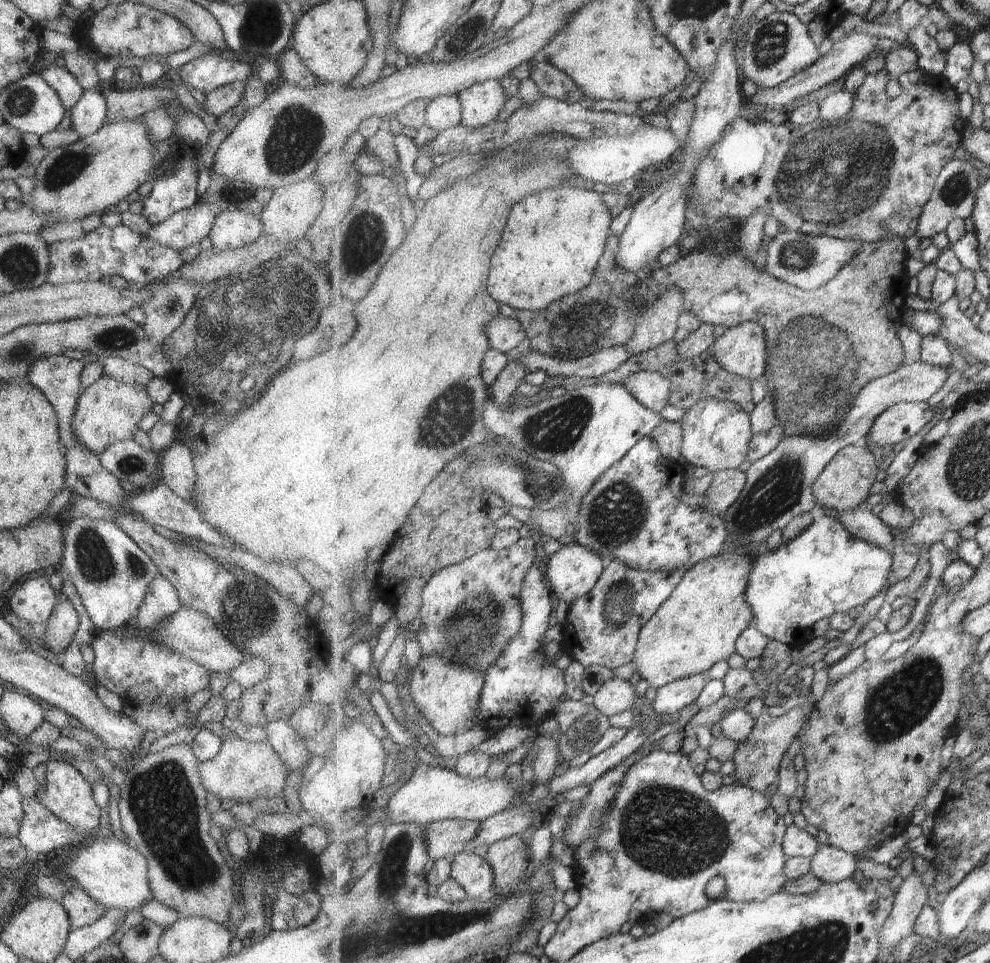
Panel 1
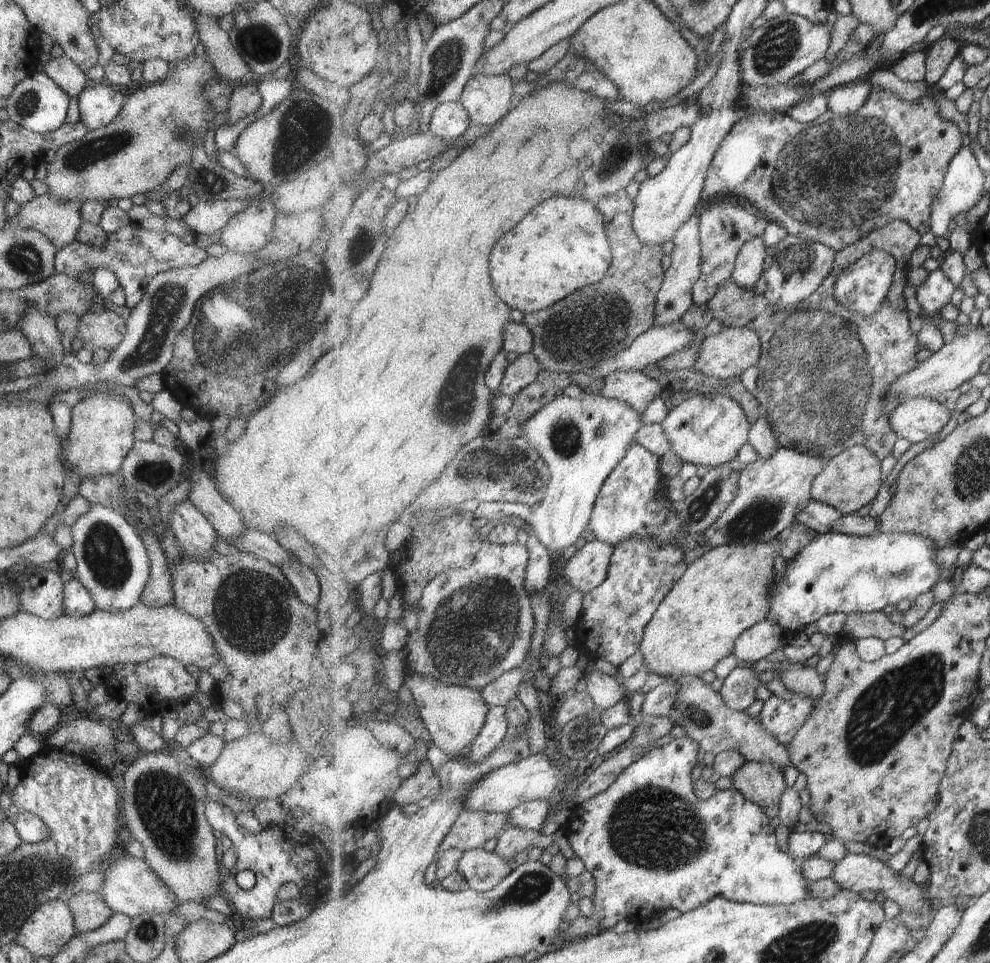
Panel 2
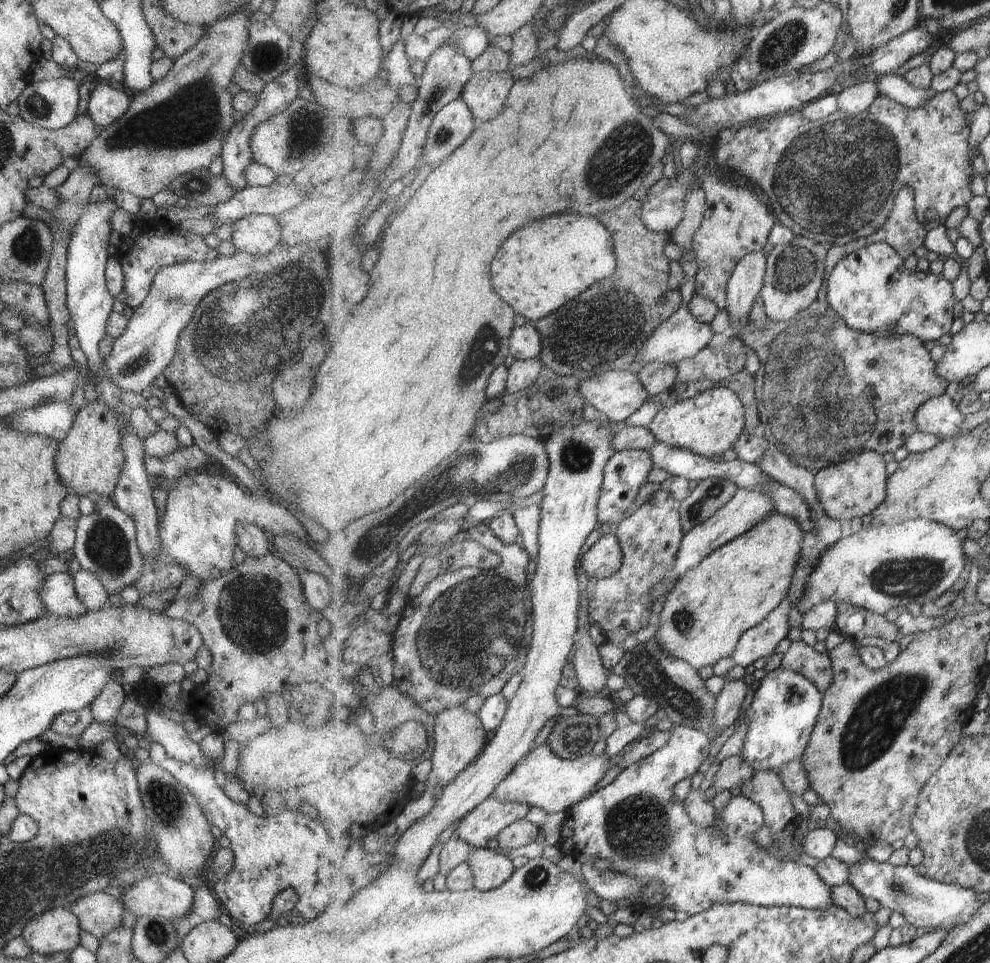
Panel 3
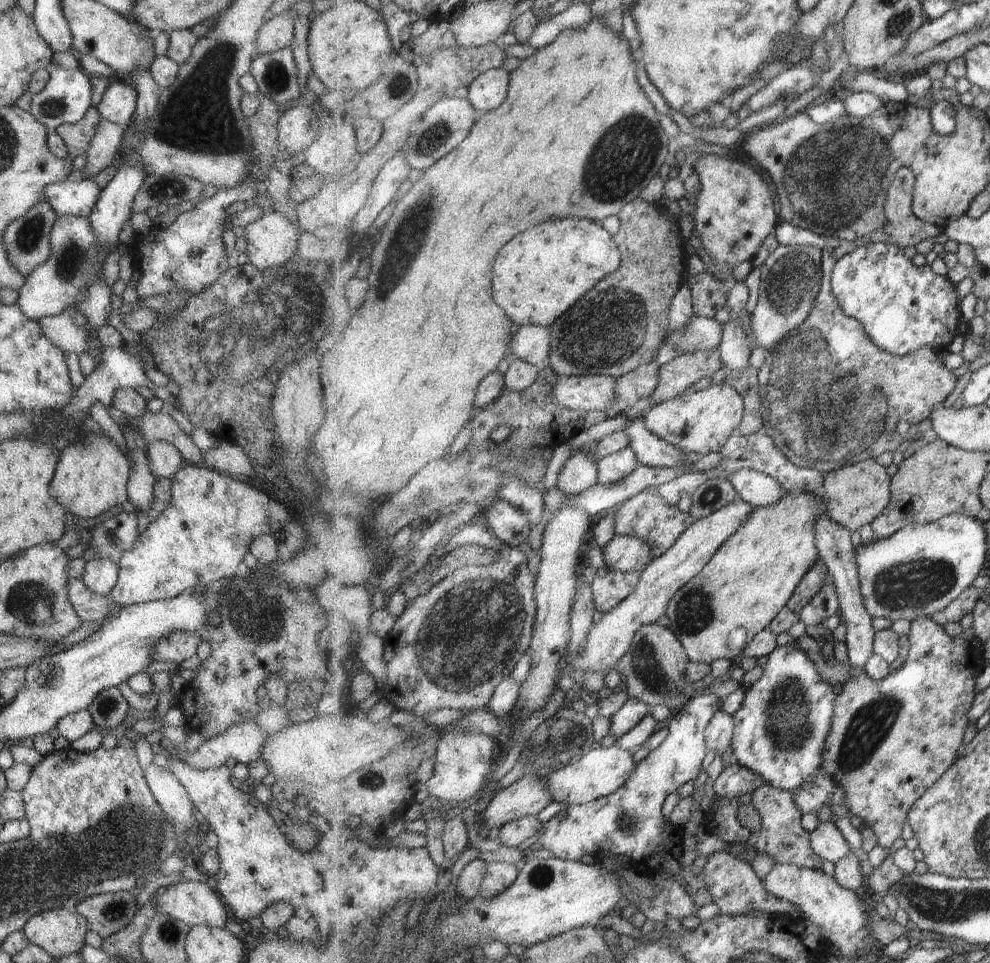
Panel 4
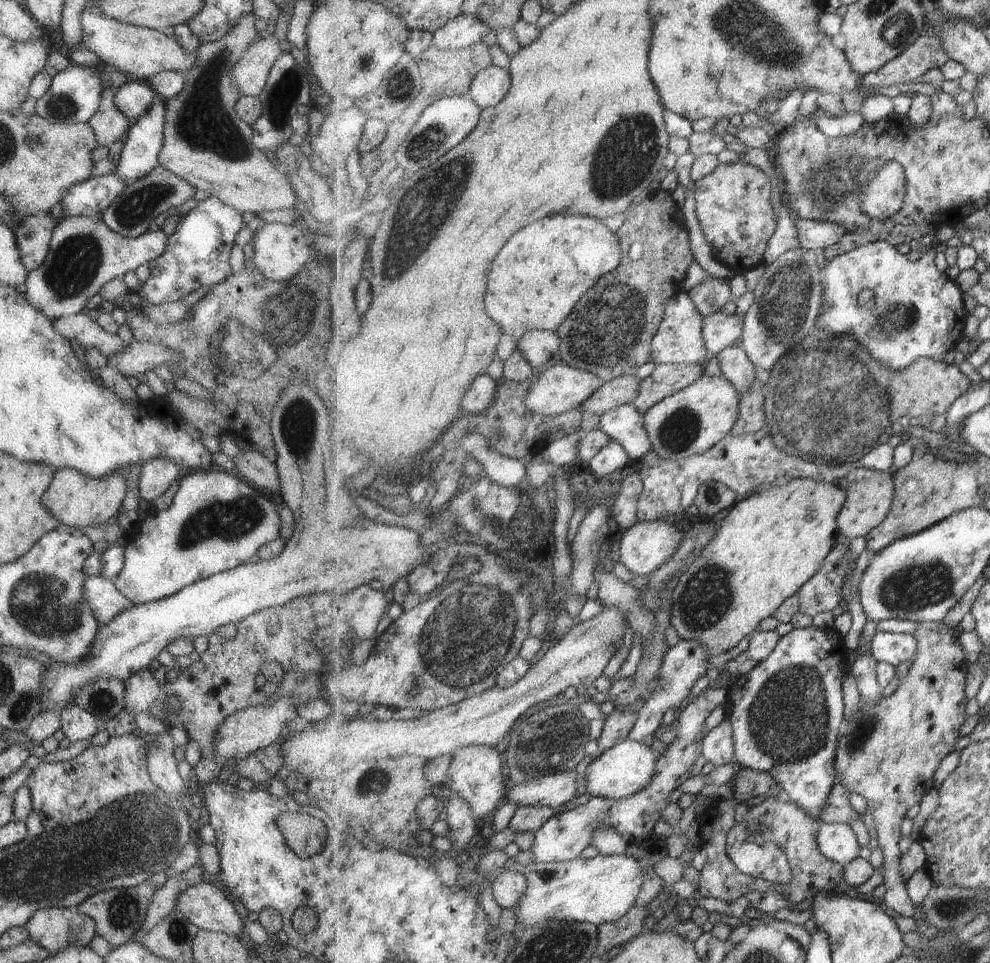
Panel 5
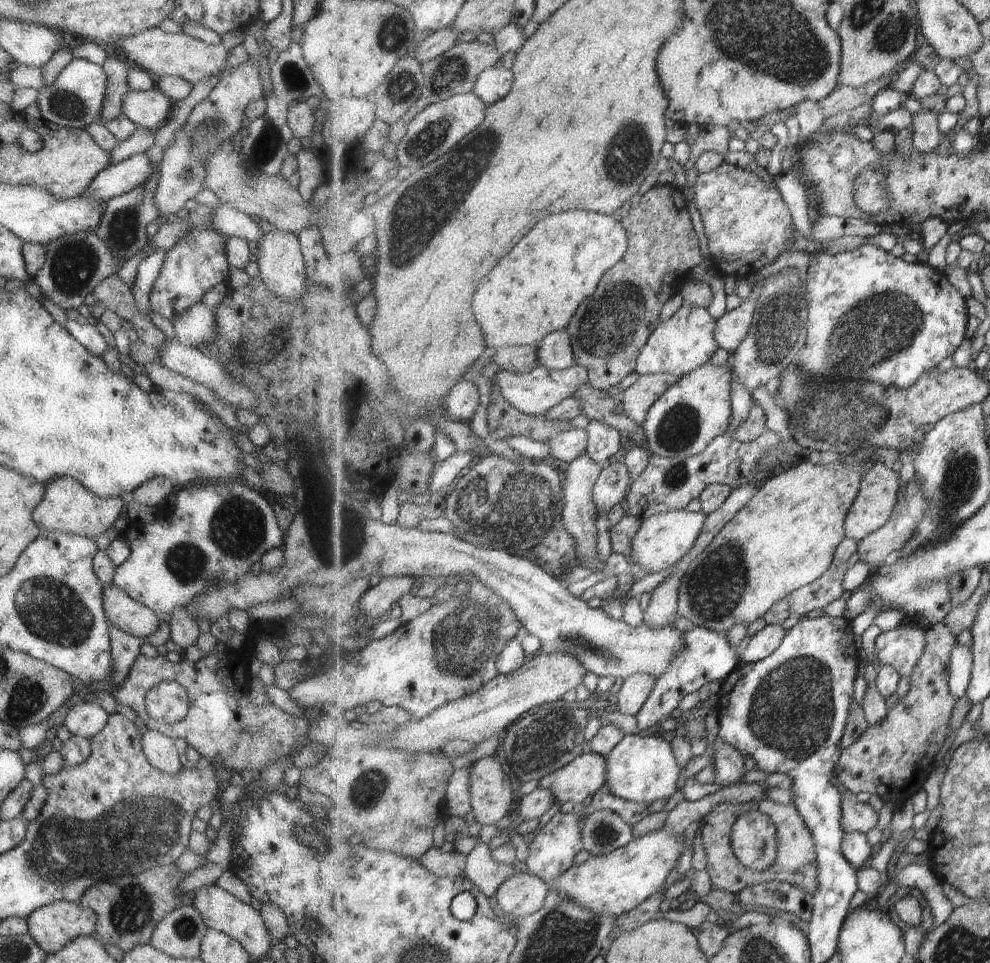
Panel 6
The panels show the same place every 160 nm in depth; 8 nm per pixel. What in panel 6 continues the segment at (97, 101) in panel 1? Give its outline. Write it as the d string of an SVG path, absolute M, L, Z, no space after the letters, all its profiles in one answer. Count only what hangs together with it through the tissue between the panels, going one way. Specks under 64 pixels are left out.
M157 86L144 91L131 90L123 96L122 113L137 127L153 132L167 120L173 102Z

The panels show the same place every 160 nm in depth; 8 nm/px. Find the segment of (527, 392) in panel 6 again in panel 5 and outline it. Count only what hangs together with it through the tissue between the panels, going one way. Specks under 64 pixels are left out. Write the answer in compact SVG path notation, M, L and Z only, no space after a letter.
M559 363L548 368L539 380L532 385L526 398L526 405L537 414L557 416L575 409L592 397L606 382L595 373L583 368Z

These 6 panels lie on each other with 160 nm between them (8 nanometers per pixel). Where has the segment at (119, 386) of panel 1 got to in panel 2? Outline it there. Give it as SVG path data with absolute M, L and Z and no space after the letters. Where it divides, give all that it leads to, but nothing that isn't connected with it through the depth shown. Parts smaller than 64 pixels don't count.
M91 393L79 400L70 408L70 427L66 440L63 441L58 457L65 470L75 469L77 476L82 481L85 477L94 477L118 472L118 468L125 453L134 443L133 431L137 416L131 409L129 399L123 394L114 395L113 393Z

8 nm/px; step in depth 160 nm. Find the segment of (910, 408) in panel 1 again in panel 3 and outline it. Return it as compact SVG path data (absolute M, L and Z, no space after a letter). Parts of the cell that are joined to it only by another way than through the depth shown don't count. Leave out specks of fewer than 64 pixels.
M945 395L923 404L915 416L915 422L920 432L937 435L946 441L966 435L960 428L964 417L965 414L955 406L952 398Z

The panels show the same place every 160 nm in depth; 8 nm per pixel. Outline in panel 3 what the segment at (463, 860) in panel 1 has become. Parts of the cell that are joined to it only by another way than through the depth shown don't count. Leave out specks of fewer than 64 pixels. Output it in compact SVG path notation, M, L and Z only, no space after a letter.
M473 848L467 864L474 874L474 888L480 892L502 887L516 871L507 856L493 849Z

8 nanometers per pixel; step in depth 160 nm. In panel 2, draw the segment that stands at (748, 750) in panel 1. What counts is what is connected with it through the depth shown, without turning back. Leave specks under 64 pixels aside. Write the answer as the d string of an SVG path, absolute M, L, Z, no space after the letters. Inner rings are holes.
M786 660L777 670L778 678L789 691L812 697L814 704L821 700L826 689L824 675L815 672L814 668L805 668L802 663ZM745 761L731 780L733 788L742 792L747 800L762 805L771 818L780 815L780 800L787 790L787 784L779 765L761 761Z

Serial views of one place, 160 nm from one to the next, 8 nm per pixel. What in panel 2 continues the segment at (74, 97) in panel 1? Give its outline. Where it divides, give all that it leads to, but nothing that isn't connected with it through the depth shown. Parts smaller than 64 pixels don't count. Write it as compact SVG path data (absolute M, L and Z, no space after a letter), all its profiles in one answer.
M65 56L52 58L42 67L45 73L70 99L78 96L88 83L85 73Z

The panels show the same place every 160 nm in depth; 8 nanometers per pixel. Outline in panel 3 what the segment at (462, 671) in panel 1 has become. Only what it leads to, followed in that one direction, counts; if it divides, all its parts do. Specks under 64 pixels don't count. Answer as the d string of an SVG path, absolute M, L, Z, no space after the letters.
M463 705L448 708L435 718L434 752L431 758L434 767L431 780L429 780L429 788L431 788L429 794L433 794L435 786L445 788L447 783L457 778L471 763L474 763L482 754L482 750L486 746L485 740L487 740L487 731L480 716L465 710Z

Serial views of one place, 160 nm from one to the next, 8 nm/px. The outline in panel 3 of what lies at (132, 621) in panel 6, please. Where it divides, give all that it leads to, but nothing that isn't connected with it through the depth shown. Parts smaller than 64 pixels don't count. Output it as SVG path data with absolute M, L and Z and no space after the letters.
M55 573L43 578L39 600L49 614L57 617L71 619L87 611L75 594L73 578L66 573Z

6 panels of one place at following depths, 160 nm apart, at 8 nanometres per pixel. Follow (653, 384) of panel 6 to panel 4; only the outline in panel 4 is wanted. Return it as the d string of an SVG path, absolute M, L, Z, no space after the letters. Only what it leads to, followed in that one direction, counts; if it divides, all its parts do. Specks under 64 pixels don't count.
M719 347L716 349L685 353L670 363L660 366L660 381L651 399L657 403L683 395L687 388L703 378L713 378L723 367Z

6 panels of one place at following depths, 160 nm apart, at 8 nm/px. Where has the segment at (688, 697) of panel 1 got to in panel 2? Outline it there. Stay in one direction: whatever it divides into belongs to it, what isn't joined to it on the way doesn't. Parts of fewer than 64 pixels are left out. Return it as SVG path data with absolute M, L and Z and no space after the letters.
M669 680L657 685L645 694L641 706L643 715L667 717L674 714L676 702L680 693L678 681Z

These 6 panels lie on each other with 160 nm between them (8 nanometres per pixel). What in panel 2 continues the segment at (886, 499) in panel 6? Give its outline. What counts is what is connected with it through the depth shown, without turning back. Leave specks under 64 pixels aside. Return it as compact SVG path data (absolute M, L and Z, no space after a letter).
M855 445L828 460L823 472L813 481L813 500L827 503L843 514L853 514L867 506L879 494L883 478L879 457L870 448Z

